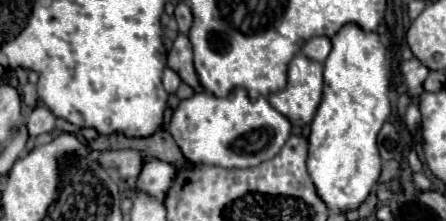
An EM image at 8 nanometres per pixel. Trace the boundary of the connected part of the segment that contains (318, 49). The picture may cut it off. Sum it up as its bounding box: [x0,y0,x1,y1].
[302,36,332,62]

